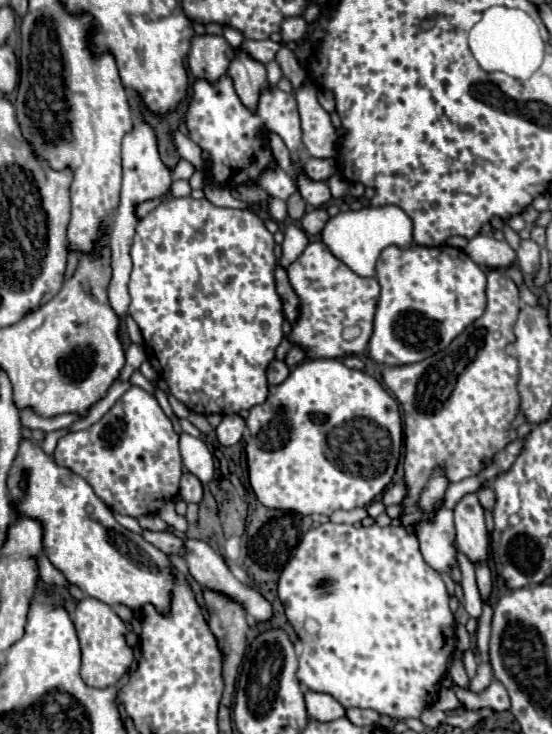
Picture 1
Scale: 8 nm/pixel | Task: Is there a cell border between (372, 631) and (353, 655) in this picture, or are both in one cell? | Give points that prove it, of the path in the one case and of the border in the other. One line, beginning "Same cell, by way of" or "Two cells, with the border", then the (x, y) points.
Same cell, by way of (359, 639)

